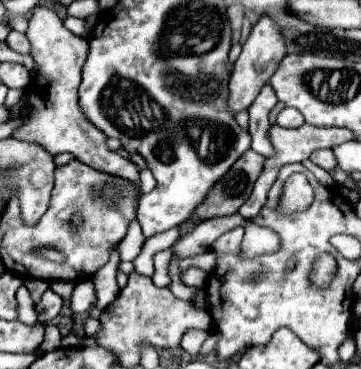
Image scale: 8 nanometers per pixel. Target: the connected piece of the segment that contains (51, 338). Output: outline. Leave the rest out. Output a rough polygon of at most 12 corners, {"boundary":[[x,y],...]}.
{"boundary":[[47,324],[41,352],[61,348],[61,332],[55,324]]}

